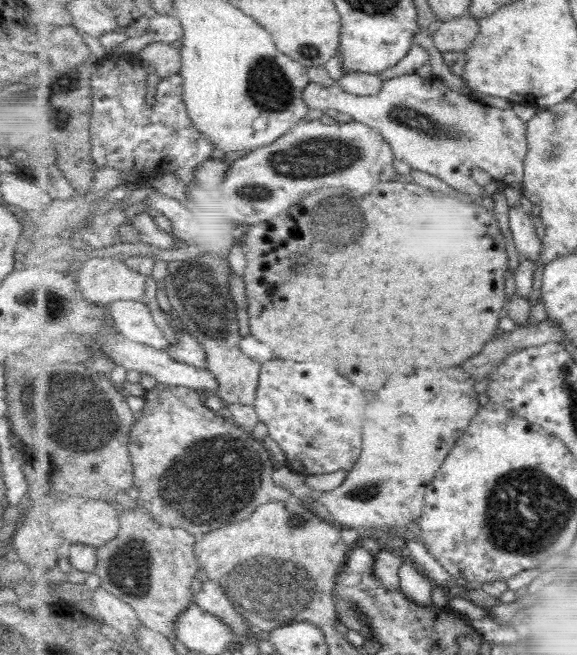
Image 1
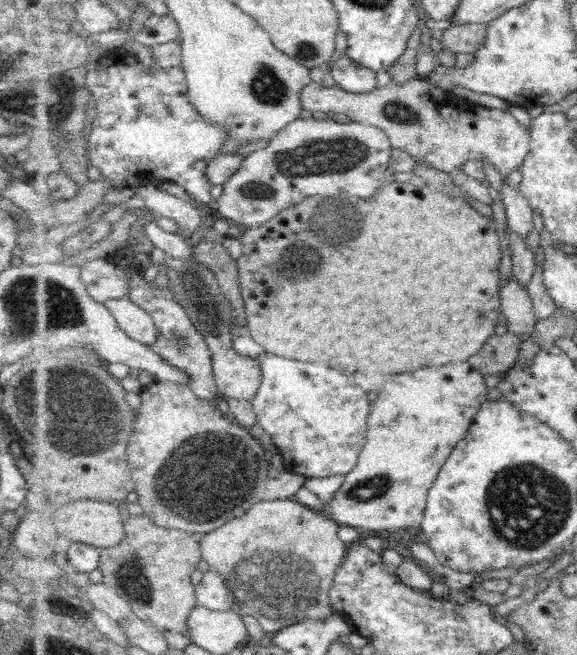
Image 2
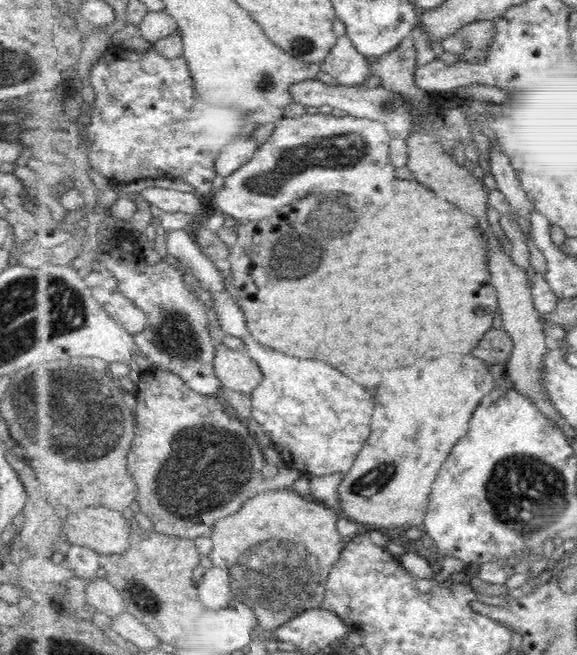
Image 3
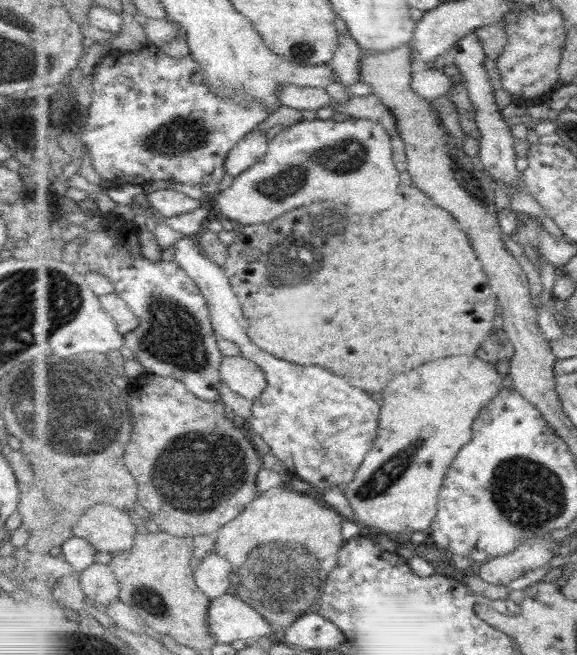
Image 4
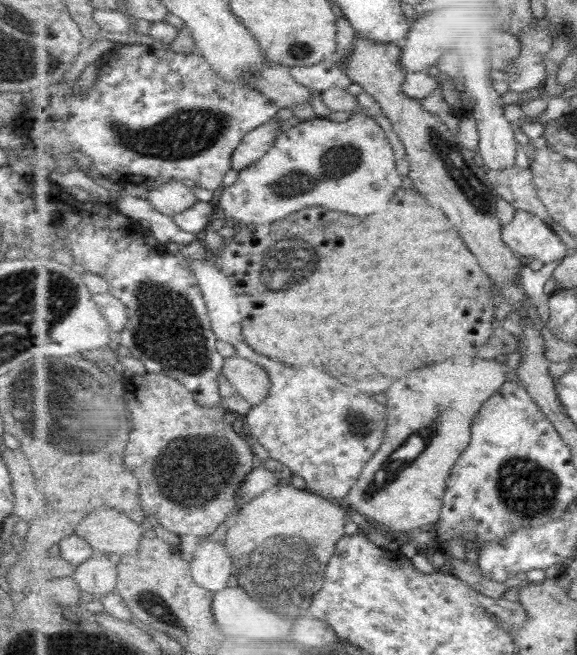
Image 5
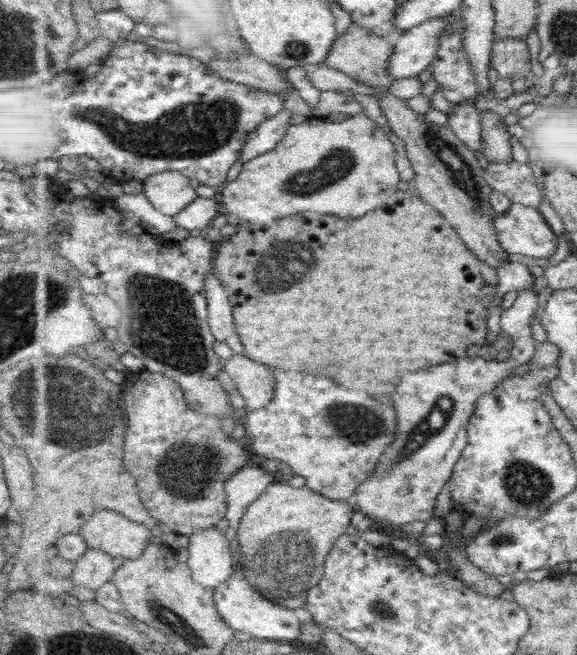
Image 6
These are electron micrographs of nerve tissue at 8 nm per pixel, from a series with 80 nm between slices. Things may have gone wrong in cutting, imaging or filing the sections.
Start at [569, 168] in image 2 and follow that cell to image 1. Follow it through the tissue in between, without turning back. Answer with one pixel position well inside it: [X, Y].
[564, 158]

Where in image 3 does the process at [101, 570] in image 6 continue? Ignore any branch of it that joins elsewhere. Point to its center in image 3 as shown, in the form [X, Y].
[107, 600]

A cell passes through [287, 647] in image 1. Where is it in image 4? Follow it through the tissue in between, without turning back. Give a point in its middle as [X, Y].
[312, 632]

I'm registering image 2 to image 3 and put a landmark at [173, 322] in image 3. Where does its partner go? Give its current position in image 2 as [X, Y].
[174, 327]

